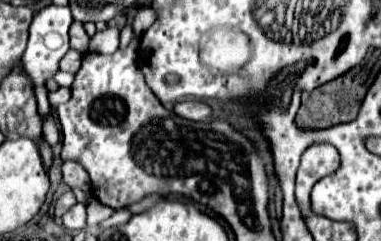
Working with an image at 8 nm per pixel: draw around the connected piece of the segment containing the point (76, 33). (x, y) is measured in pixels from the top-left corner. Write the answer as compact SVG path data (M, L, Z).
M75 21L75 23L71 25L69 35L71 35L71 47L73 47L73 49L77 49L79 53L87 51L87 47L89 47L89 35L85 33L81 21Z

